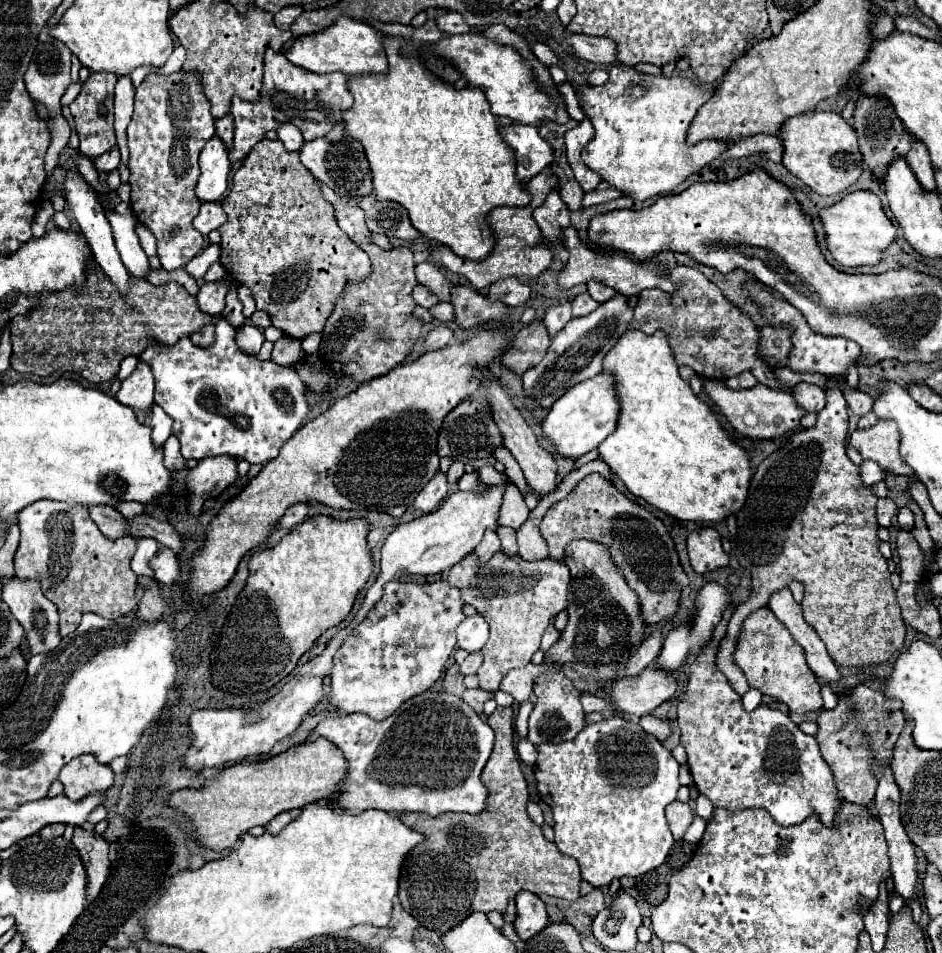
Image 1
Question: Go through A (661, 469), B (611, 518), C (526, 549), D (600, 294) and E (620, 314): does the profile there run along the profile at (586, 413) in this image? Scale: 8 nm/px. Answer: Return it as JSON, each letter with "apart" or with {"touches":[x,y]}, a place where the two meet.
{"A":{"touches":[619,405]},"B":"apart","C":"apart","D":"apart","E":{"touches":[570,387]}}

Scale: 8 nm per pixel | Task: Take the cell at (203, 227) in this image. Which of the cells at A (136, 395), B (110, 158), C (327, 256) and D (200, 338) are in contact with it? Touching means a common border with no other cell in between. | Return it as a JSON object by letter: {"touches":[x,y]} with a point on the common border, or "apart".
{"A":"apart","B":"apart","C":{"touches":[225,213]},"D":"apart"}

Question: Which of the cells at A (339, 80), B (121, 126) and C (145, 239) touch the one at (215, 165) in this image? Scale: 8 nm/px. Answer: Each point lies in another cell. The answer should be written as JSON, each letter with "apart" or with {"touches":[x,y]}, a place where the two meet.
{"A":{"touches":[227,156]},"B":"apart","C":"apart"}

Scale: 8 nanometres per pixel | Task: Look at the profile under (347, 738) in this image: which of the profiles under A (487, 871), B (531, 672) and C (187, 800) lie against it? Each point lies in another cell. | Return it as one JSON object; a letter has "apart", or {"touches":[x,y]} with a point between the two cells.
{"A":{"touches":[480,778]},"B":"apart","C":{"touches":[343,755]}}

